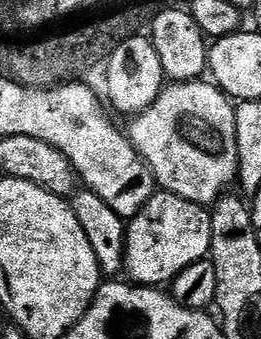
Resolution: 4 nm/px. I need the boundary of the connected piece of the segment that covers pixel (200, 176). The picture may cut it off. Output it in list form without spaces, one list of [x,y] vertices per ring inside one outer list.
[[[204,79],[166,83],[155,102],[147,110],[128,121],[127,137],[133,148],[153,171],[154,181],[164,191],[202,206],[212,205],[219,196],[230,191],[237,179],[237,113],[235,104],[216,84]]]

